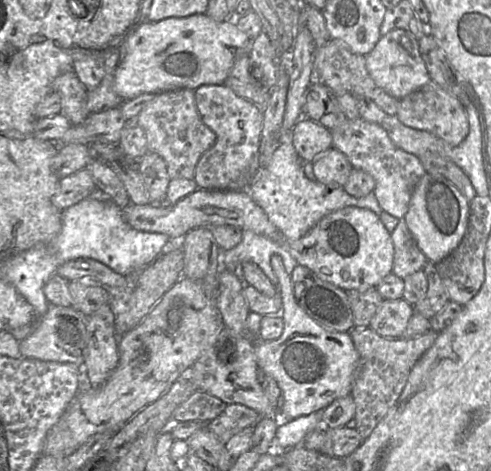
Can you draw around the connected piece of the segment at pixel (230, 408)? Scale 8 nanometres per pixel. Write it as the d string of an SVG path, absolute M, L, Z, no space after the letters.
M227 404L223 412L204 428L213 433L223 444L243 429L254 426L261 418L255 410L241 404Z

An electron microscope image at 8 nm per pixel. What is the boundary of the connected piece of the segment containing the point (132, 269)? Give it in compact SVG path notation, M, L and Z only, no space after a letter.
M85 198L62 212L62 228L54 239L11 255L3 263L3 273L6 280L32 305L37 317L40 317L47 312L50 304L44 294L44 285L65 262L91 258L121 275L132 276L151 264L169 240L170 237L162 233L132 228L125 220L122 209L113 202Z

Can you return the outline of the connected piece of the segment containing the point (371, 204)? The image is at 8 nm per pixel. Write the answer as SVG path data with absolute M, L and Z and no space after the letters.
M281 133L281 138L280 138L280 144L277 147L277 149L274 151L271 160L269 161L269 163L266 166L260 167L256 173L254 173L249 179L248 179L248 185L246 187L246 189L240 189L240 190L246 190L246 192L248 192L248 194L251 196L251 198L264 210L264 212L266 213L266 215L268 216L268 219L270 220L270 222L272 224L274 224L285 236L288 240L290 241L296 241L298 239L300 239L301 237L303 237L307 232L309 232L324 216L345 208L345 207L358 207L358 208L365 208L368 209L372 212L374 212L377 215L380 215L382 213L382 209L377 201L377 199L375 198L374 194L368 194L364 197L360 197L360 198L356 198L353 197L351 195L349 195L348 193L346 193L343 188L340 187L327 187L324 184L318 182L318 181L311 181L309 178L307 178L303 172L303 168L302 168L302 159L299 158L299 156L297 155L293 144L292 144L292 139L291 139L291 134L287 134L287 133Z

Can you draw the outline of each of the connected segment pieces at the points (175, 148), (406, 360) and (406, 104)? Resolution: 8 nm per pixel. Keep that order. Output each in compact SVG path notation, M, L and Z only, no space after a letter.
M192 89L167 90L155 93L155 96L135 116L126 120L118 142L127 157L138 161L147 153L157 153L167 166L170 180L175 178L194 179L196 165L202 156L216 141L216 134L201 119L198 114L194 91Z
M354 327L349 333L360 357L351 390L351 397L355 403L355 429L365 439L397 402L412 368L433 345L438 333L429 331L410 339L386 338L369 327Z
M431 80L400 99L395 116L404 125L427 131L452 146L459 145L469 132L466 107L456 97Z

